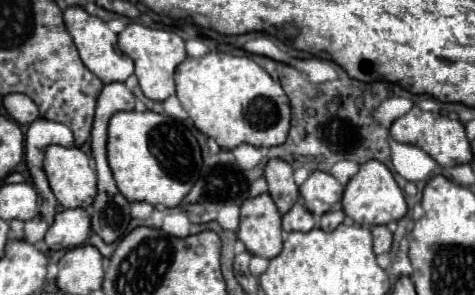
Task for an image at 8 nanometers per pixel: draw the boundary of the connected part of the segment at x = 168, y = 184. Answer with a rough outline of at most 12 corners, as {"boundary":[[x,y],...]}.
{"boundary":[[118,111],[108,163],[132,201],[178,207],[200,177],[196,137]]}

